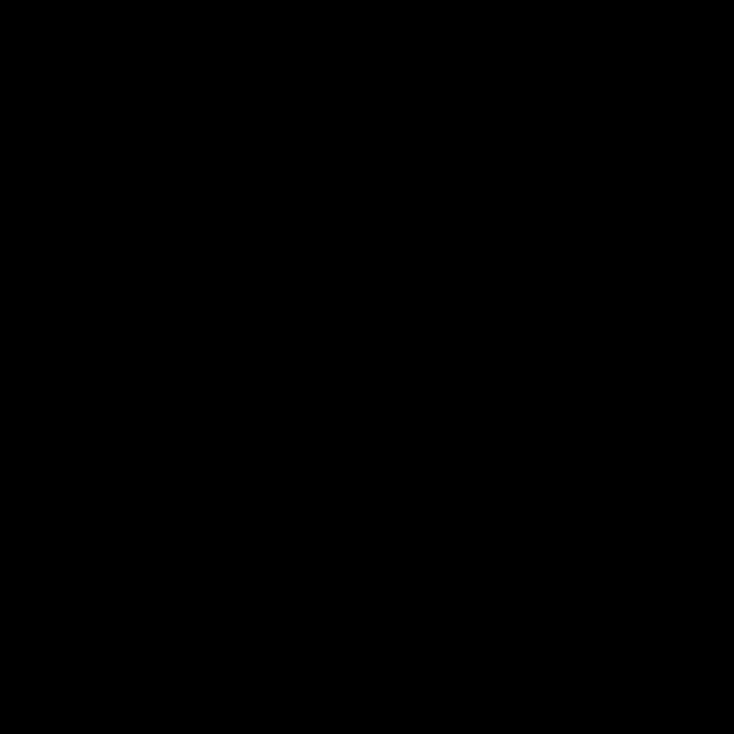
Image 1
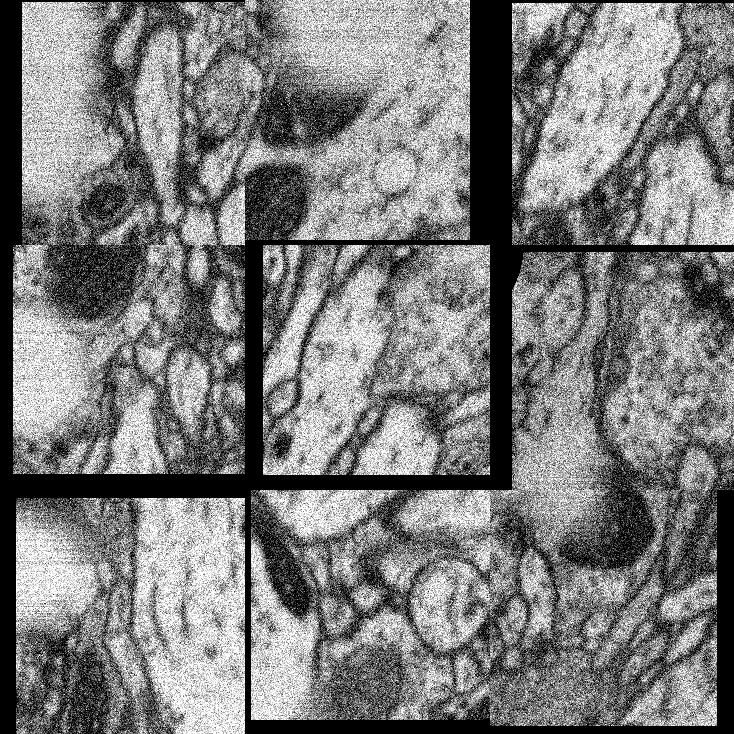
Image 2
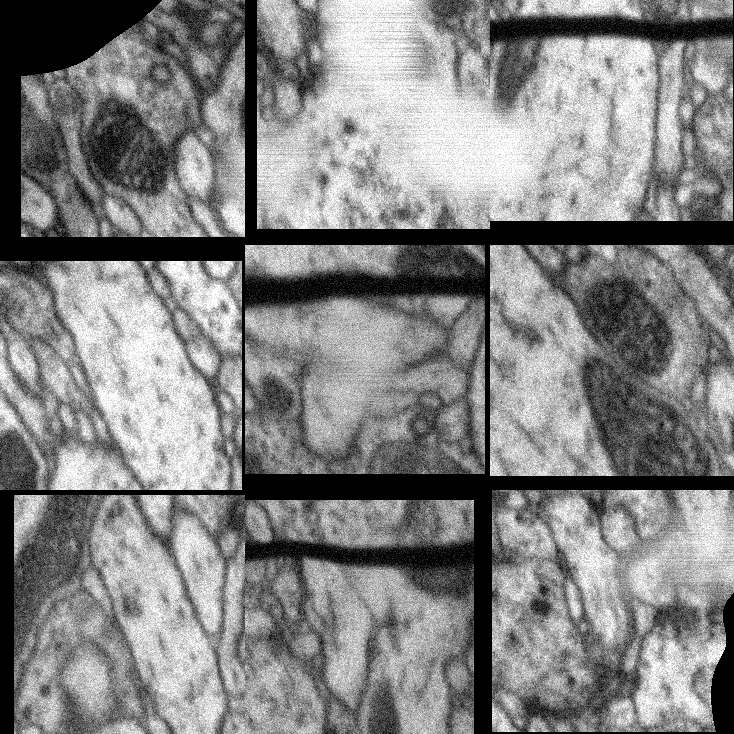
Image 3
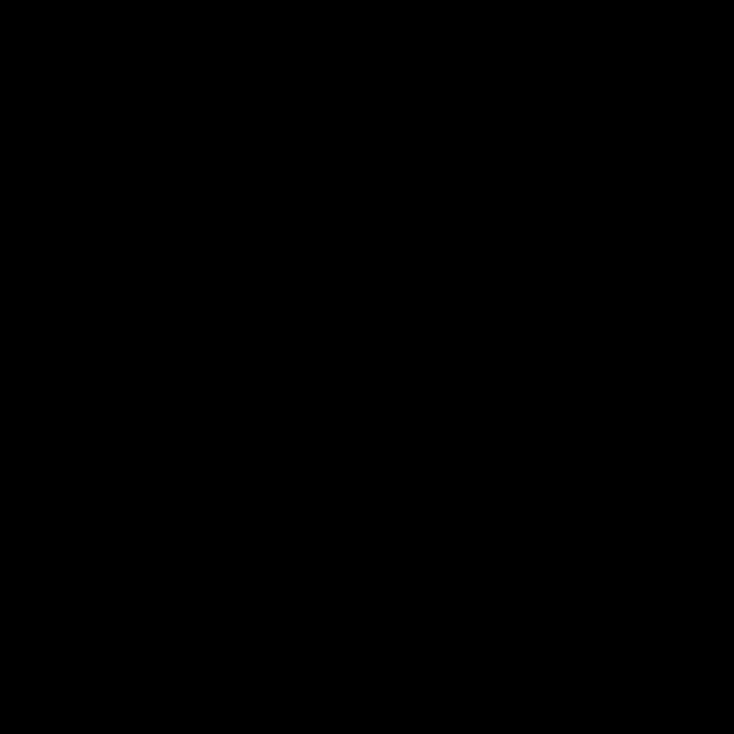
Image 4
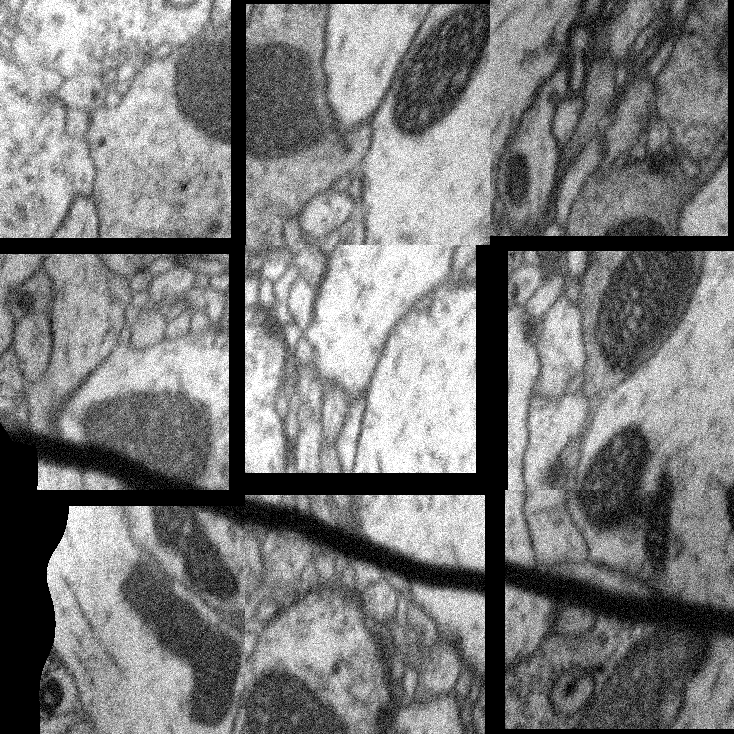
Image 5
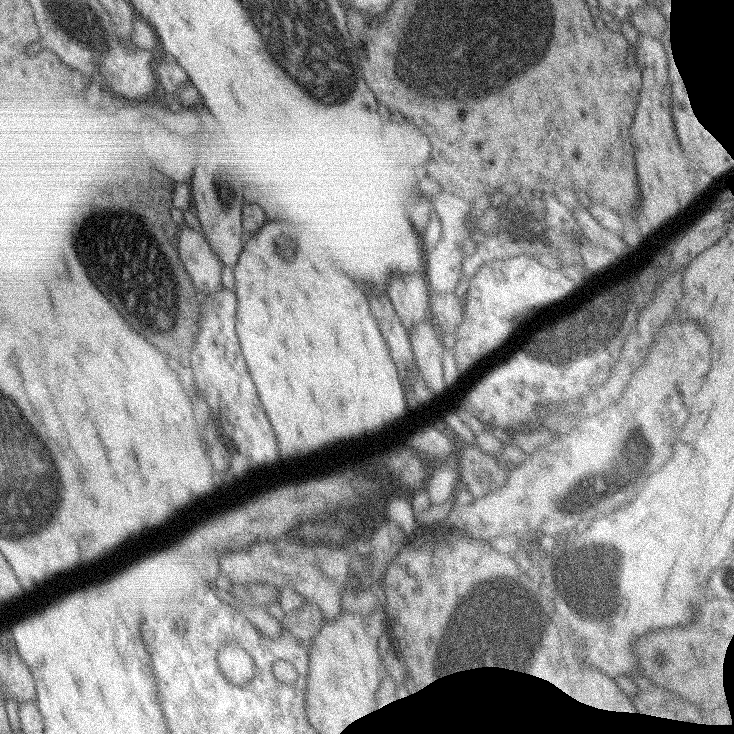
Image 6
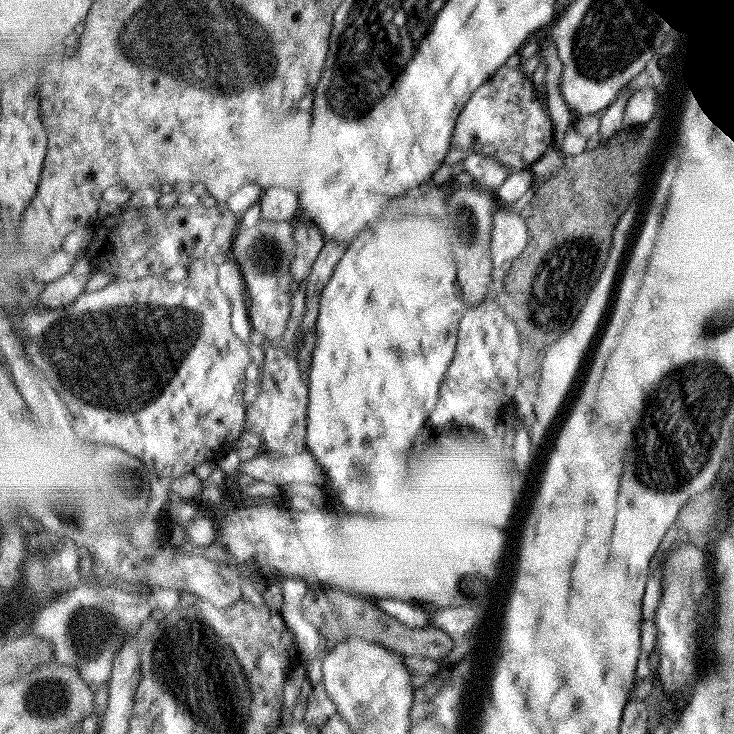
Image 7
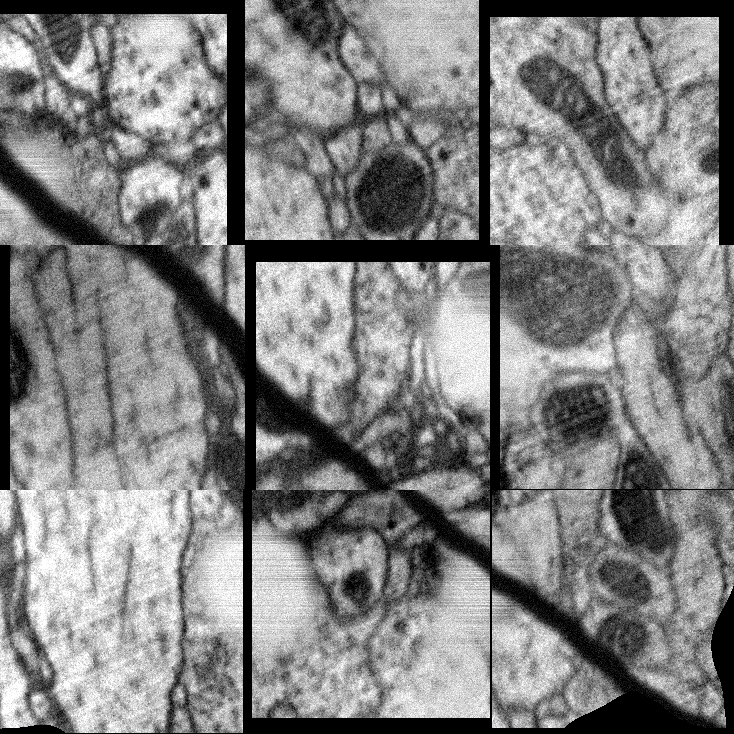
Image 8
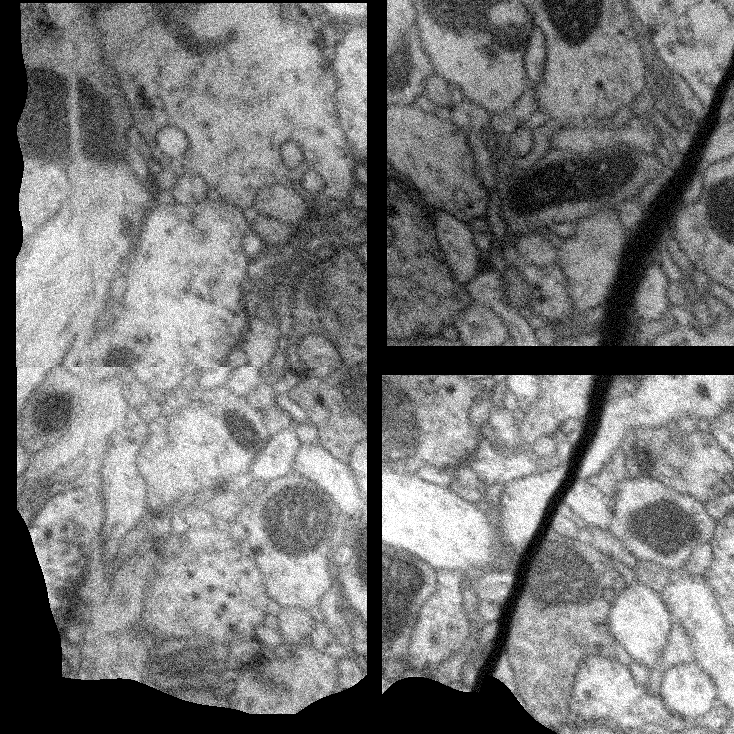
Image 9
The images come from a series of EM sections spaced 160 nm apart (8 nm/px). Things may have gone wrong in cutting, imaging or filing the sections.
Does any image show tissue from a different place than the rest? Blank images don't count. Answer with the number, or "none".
9

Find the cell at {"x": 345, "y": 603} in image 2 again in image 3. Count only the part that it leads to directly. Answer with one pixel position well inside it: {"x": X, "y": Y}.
{"x": 450, "y": 421}

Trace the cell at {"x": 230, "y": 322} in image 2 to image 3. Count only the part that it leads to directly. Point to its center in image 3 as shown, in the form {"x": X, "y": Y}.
{"x": 286, "y": 587}

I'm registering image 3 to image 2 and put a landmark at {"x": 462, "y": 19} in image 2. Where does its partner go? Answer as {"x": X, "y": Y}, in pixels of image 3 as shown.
{"x": 512, "y": 366}

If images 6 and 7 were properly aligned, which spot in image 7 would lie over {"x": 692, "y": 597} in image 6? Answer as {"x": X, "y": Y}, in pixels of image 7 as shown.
{"x": 2, "y": 649}

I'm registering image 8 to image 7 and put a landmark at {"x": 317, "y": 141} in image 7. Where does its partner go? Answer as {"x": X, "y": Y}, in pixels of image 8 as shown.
{"x": 345, "y": 79}

